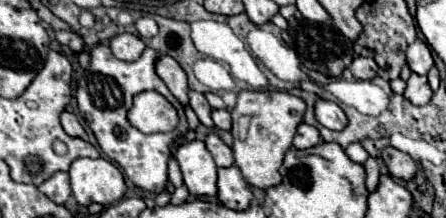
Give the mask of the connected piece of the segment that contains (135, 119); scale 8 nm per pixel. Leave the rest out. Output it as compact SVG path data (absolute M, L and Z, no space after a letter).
M141 92L129 110L129 122L145 134L173 132L179 124L179 116L165 96L157 92Z

